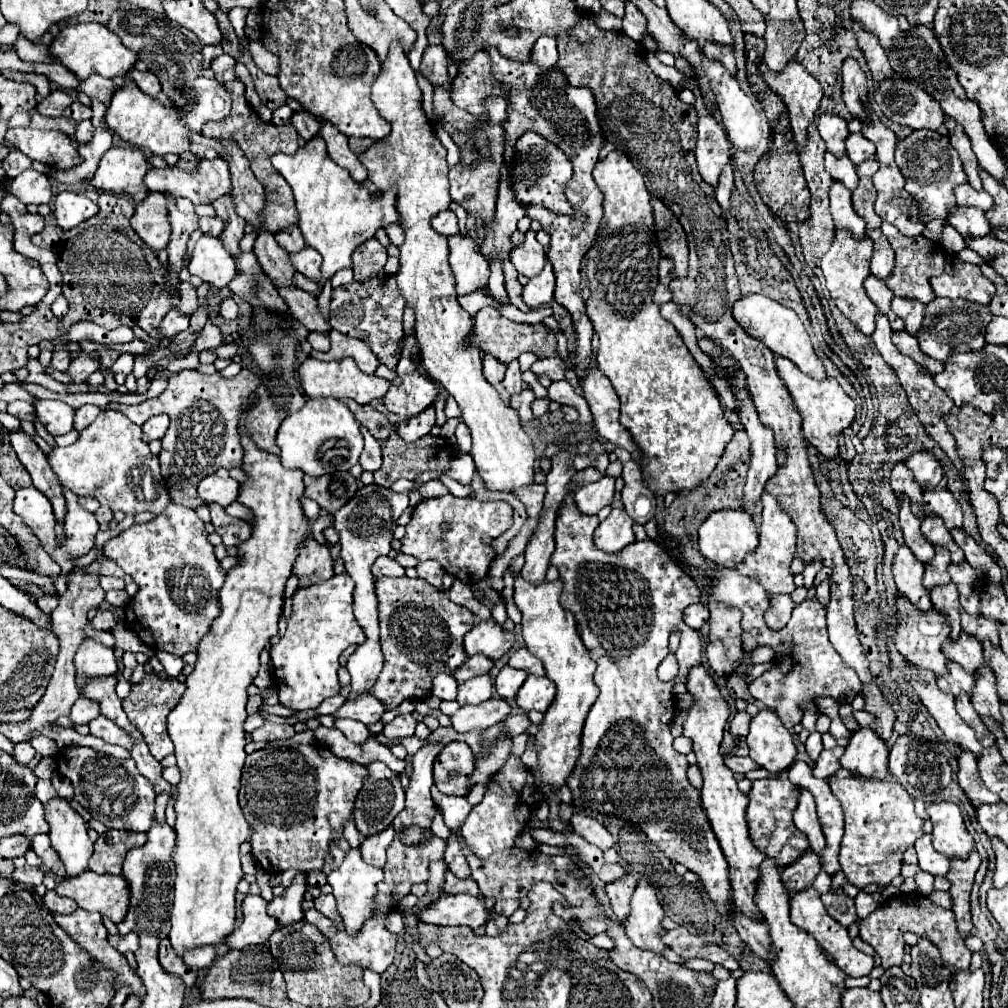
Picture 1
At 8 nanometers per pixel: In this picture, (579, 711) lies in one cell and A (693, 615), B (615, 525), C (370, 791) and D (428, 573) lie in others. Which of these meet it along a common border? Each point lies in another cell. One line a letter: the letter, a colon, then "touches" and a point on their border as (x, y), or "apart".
A: apart
B: apart
C: apart
D: apart

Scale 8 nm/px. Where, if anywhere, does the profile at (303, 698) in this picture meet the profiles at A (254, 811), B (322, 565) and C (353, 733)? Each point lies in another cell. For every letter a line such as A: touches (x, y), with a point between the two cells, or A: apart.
A: apart
B: touches (321, 581)
C: apart

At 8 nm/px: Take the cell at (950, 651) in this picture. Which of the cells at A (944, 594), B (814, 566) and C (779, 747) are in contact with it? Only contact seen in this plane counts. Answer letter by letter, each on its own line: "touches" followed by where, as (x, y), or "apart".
A: touches (957, 639)
B: apart
C: apart

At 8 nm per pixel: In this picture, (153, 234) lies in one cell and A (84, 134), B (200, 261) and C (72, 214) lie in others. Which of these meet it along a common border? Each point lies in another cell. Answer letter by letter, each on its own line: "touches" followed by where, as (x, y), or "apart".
A: apart
B: apart
C: apart

